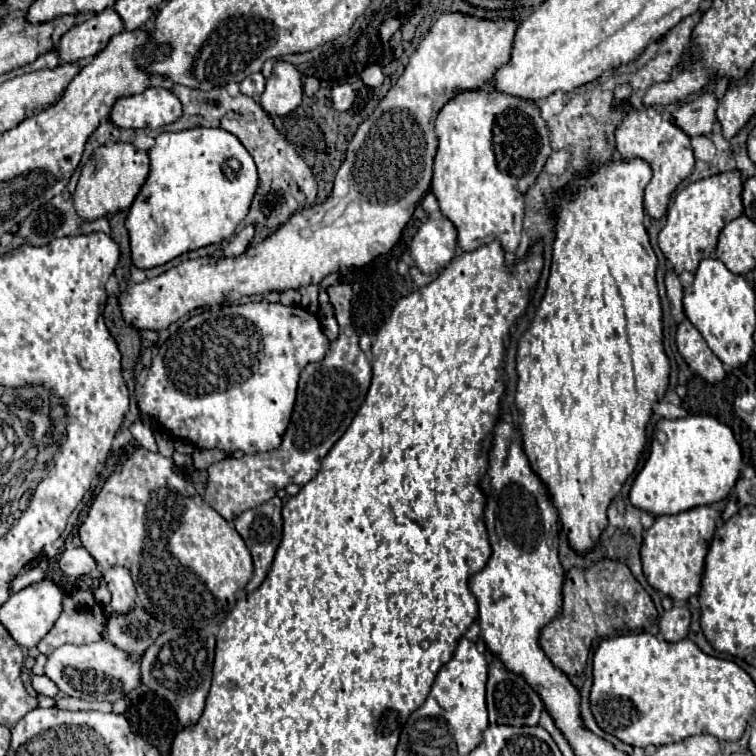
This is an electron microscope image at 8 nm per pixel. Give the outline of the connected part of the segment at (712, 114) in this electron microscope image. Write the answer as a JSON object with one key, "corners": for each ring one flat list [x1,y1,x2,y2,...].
{"corners":[[706,90,696,100,682,104,672,114,672,122,678,128,682,128,690,138,700,134,710,134,716,122,716,108,718,108,716,92]]}

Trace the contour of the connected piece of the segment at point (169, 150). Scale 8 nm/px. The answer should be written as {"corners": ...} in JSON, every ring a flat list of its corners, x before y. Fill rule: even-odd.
{"corners":[[218,128,162,132,148,154,148,180,126,218,134,266,154,268,234,234,258,186,256,164,234,134]]}

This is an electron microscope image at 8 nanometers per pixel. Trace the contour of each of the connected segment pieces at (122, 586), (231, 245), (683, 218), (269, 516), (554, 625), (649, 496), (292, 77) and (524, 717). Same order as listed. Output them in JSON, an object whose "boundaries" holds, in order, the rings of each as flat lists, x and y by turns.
{"boundaries":[[[114,566,102,572,102,580,106,582,106,588,112,594,112,602,104,608,106,614,128,612,136,606,136,586,132,582,132,574,128,574,128,568]],[[244,226,244,228,222,248,222,250,224,250,224,256,238,256,238,254,242,254,242,252,248,248,252,236,254,236,254,226]],[[736,172,716,174,698,182,688,184,680,190,666,214,666,224,658,232,658,246,674,266,676,274,694,272,700,260,708,258,718,242,718,234,722,226,742,214,742,178]],[[276,496,256,508,242,512,236,518,236,530,244,538,252,560,254,560,254,576,246,584,246,592,254,592,266,578,270,564,274,560,274,552,282,540,282,500]],[[600,558,590,568,570,568,564,580,562,612,540,632,540,648,568,676,580,676,586,668,592,642,624,630,644,630,656,624,658,612,650,594,622,562]],[[686,416,660,420,650,444,650,456,630,488,632,506,652,516,680,514,684,510,724,500,742,470,742,452,732,430,712,416]],[[276,62,266,90,260,96,260,106,270,116,286,116,302,102,302,82,298,70,288,62]],[[494,660,490,664,486,684,486,704,490,724,508,724,508,726,536,726,544,710,544,702,538,696,538,692,522,676,510,672,500,660]]]}

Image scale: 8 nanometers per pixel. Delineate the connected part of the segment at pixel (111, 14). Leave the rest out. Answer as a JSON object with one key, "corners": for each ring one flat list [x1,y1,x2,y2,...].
{"corners":[[106,8,104,12,96,16,88,16,84,22,76,24,72,30,68,30,58,46,58,58,60,62,78,62,84,58,96,56,104,46,108,46,110,38,120,34,124,30,124,24,114,8]]}

